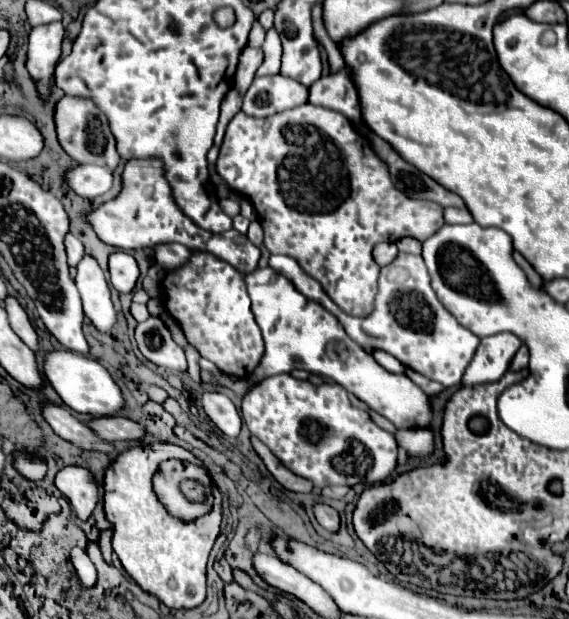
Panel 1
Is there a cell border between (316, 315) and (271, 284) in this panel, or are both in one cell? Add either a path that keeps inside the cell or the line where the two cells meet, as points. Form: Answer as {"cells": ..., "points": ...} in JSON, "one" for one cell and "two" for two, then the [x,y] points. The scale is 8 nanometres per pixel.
{"cells":"one","points":[[290,311],[269,296]]}

